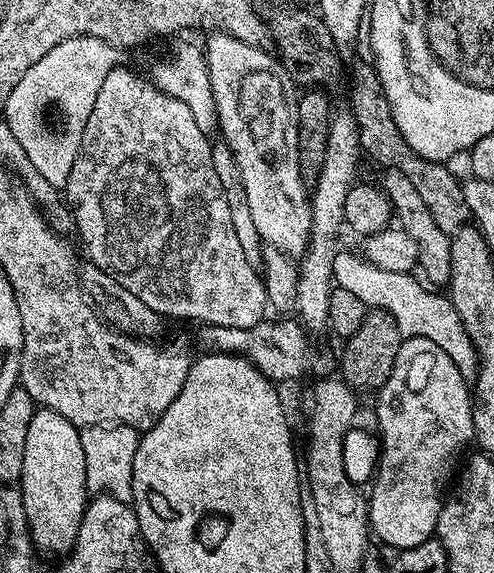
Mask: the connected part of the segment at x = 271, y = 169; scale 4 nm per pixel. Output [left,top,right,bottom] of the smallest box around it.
[203,32,311,260]

